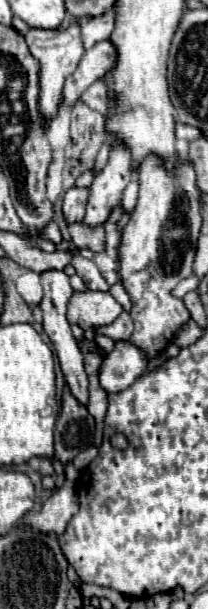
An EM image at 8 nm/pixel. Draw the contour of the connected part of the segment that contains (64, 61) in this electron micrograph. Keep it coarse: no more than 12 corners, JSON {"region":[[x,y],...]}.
{"region":[[80,25],[30,29],[40,63],[40,117],[54,119],[84,55]]}

